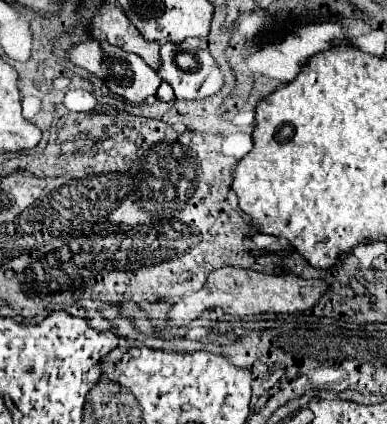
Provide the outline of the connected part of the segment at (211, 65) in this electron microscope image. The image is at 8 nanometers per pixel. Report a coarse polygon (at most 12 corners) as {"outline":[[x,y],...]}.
{"outline":[[161,45],[159,77],[177,99],[207,99],[223,89],[225,77],[207,51],[193,57],[199,67],[183,71],[175,63],[181,45]]}

